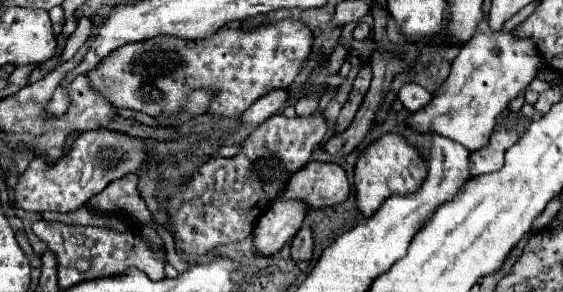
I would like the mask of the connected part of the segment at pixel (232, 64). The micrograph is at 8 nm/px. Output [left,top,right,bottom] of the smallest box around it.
[86,20,310,118]

